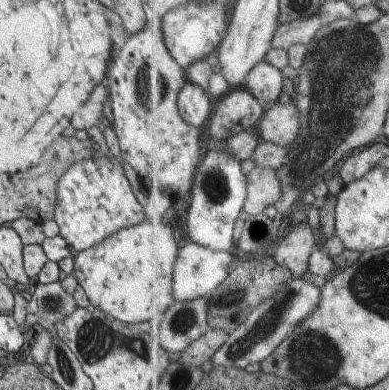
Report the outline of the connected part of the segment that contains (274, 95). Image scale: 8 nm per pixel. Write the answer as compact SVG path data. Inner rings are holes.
M268 59L259 64L248 76L246 88L265 103L275 105L284 94L286 76L281 68L275 67Z

